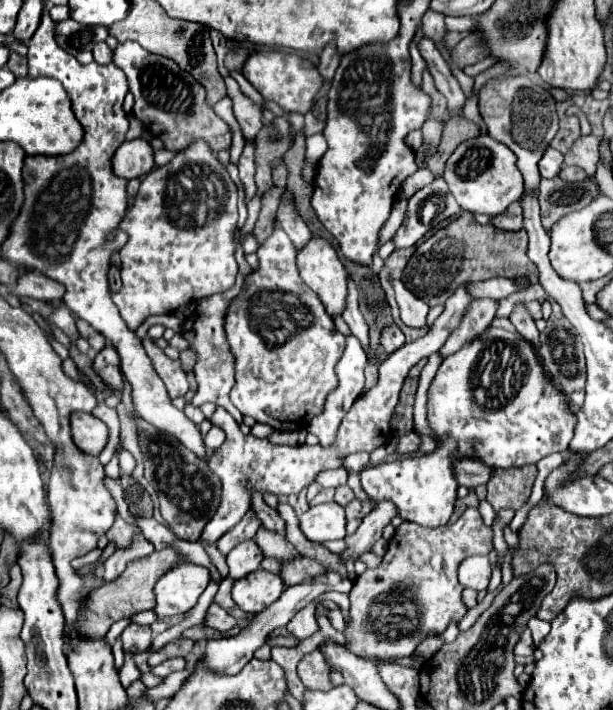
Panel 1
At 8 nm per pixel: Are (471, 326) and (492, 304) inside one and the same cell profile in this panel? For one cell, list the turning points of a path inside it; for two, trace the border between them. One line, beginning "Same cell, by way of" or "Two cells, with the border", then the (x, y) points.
Same cell, by way of (481, 323)

